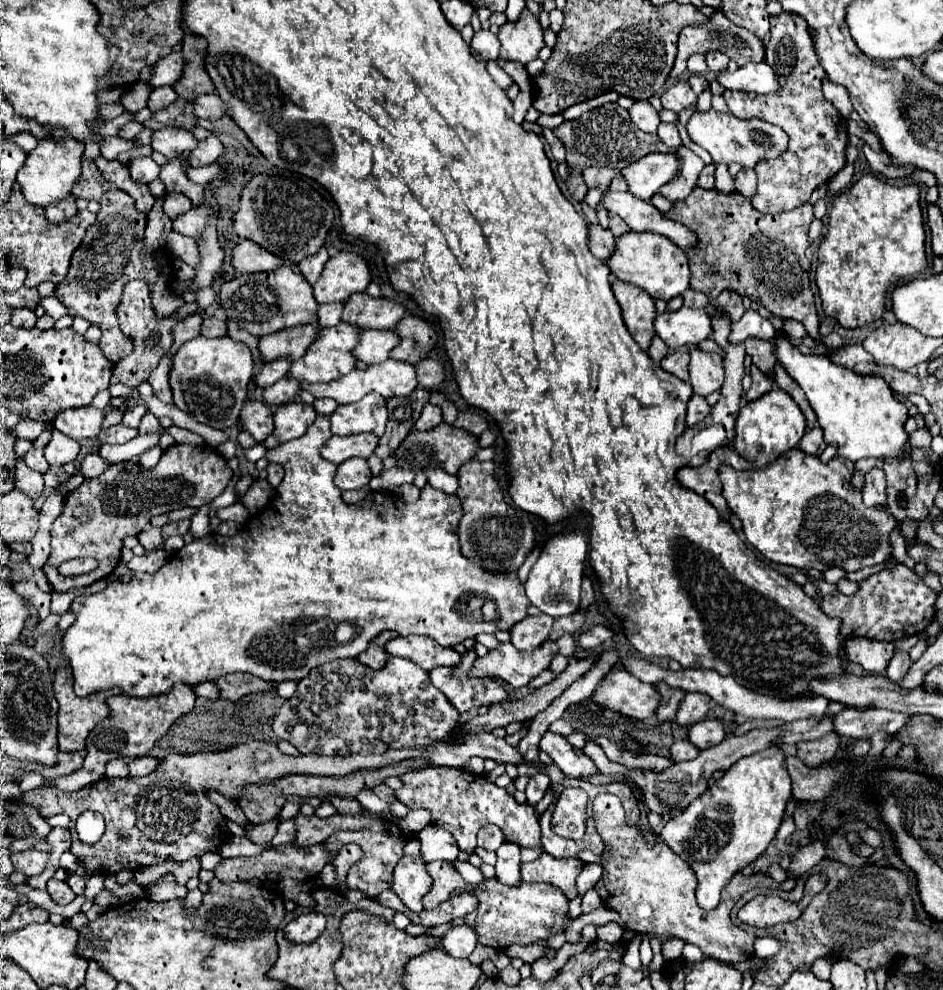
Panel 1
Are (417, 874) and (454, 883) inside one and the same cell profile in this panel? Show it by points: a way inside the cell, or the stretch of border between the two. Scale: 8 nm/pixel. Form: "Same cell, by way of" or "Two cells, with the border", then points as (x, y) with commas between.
Two cells, with the border (424, 909), (424, 896), (428, 892), (430, 892), (433, 886), (433, 878), (429, 875), (428, 869), (426, 868), (427, 863)

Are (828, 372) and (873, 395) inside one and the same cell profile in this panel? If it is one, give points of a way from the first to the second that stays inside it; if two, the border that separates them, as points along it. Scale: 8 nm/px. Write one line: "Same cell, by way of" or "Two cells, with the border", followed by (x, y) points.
Same cell, by way of (865, 391)

